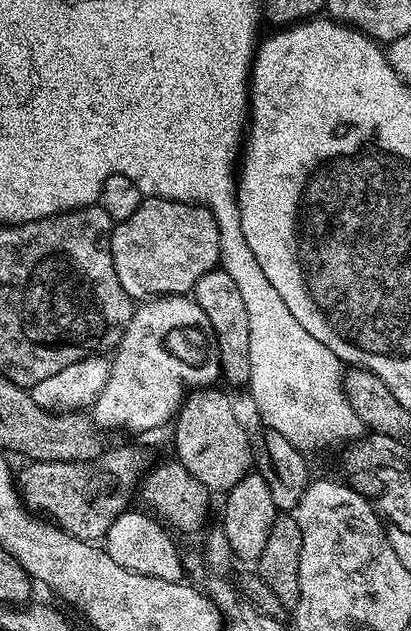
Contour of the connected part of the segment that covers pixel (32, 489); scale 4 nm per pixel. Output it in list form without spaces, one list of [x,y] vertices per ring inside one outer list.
[[[118,446],[114,450],[112,448],[105,449],[104,454],[101,458],[95,458],[93,462],[38,462],[35,460],[29,461],[29,466],[24,471],[19,471],[18,474],[18,489],[20,497],[25,506],[33,512],[39,512],[41,515],[47,516],[51,521],[55,522],[56,525],[61,526],[68,535],[72,538],[77,538],[83,542],[91,542],[93,544],[99,543],[108,534],[110,524],[114,524],[114,520],[119,514],[124,513],[125,510],[129,509],[130,503],[128,502],[137,493],[140,485],[142,475],[149,469],[150,461],[148,462],[148,454],[144,450],[136,451],[132,446]]]

